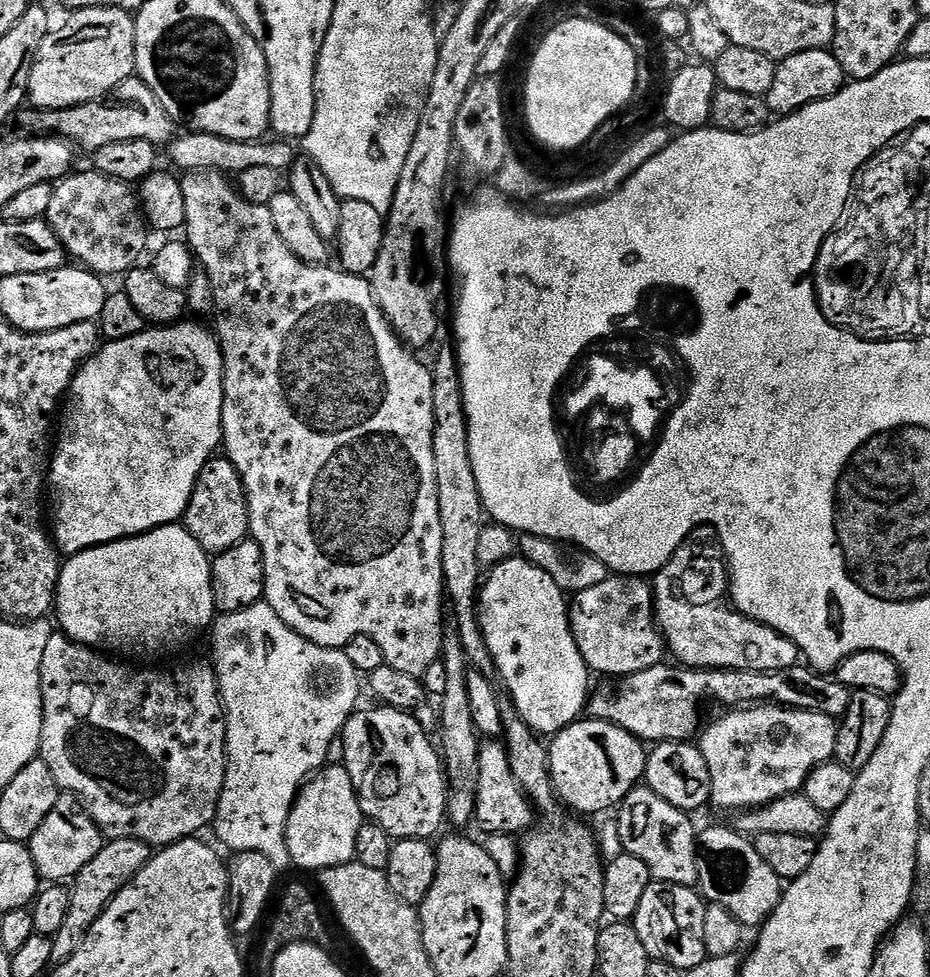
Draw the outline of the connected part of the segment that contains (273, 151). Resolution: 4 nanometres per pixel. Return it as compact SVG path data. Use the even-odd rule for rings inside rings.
M191 130L183 134L185 136L177 135L167 145L166 151L168 151L169 158L184 172L239 174L250 170L253 166L270 166L270 170L284 174L298 158L298 148L296 152L295 146L292 145L295 143L284 138L268 138L263 142L257 142L255 140L227 140L218 138L214 134Z

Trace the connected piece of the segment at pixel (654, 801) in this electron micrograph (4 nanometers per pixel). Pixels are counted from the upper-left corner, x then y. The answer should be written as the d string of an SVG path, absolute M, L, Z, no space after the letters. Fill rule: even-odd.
M647 786L635 788L619 805L619 812L616 824L624 851L646 864L653 881L661 880L687 888L699 885L698 828L692 825L693 817L689 813L676 809Z

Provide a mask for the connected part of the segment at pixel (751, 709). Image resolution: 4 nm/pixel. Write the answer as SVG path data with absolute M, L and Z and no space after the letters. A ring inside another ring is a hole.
M775 704L744 706L739 710L728 710L712 725L705 727L698 736L698 747L709 768L712 783L711 803L720 808L740 808L744 800L771 802L785 790L792 790L796 784L799 768L811 770L817 764L826 764L833 759L832 747L836 744L838 724L833 717L821 712L782 708Z

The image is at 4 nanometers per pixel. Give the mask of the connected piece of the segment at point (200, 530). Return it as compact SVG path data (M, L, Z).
M226 458L207 460L198 474L188 509L184 511L182 523L188 533L209 554L230 550L246 540L248 530L248 504L244 501L244 487L236 468Z

